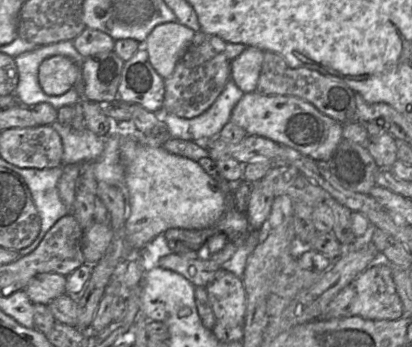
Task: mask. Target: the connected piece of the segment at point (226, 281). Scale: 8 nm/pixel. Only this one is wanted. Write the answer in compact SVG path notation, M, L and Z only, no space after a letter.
M221 269L206 290L217 320L229 326L245 324L247 294L241 277Z

